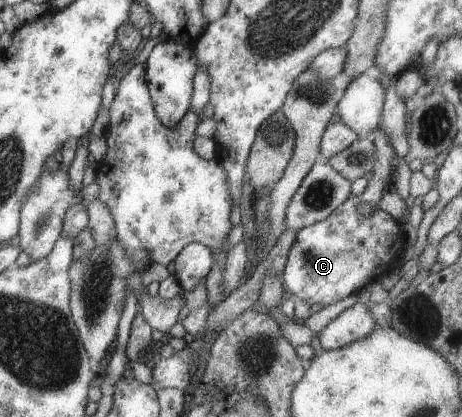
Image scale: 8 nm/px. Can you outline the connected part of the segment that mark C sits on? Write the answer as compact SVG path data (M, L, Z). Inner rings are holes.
M378 127L375 131L376 139L374 141L375 163L373 164L374 177L370 180L368 187L361 195L351 194L346 202L343 202L338 208L335 208L325 219L320 222L301 228L296 233L296 238L291 244L286 264L282 273L284 287L287 295L313 304L331 305L345 299L347 296L354 295L366 289L369 282L379 281L381 277L387 274L392 267L400 266L400 256L405 250L405 234L402 225L392 218L386 211L377 206L369 216L360 212L360 205L371 203L372 206L378 204L382 196L382 191L388 187L387 180L391 175L392 168L390 162L396 156L396 151L392 148L389 138L385 132Z

